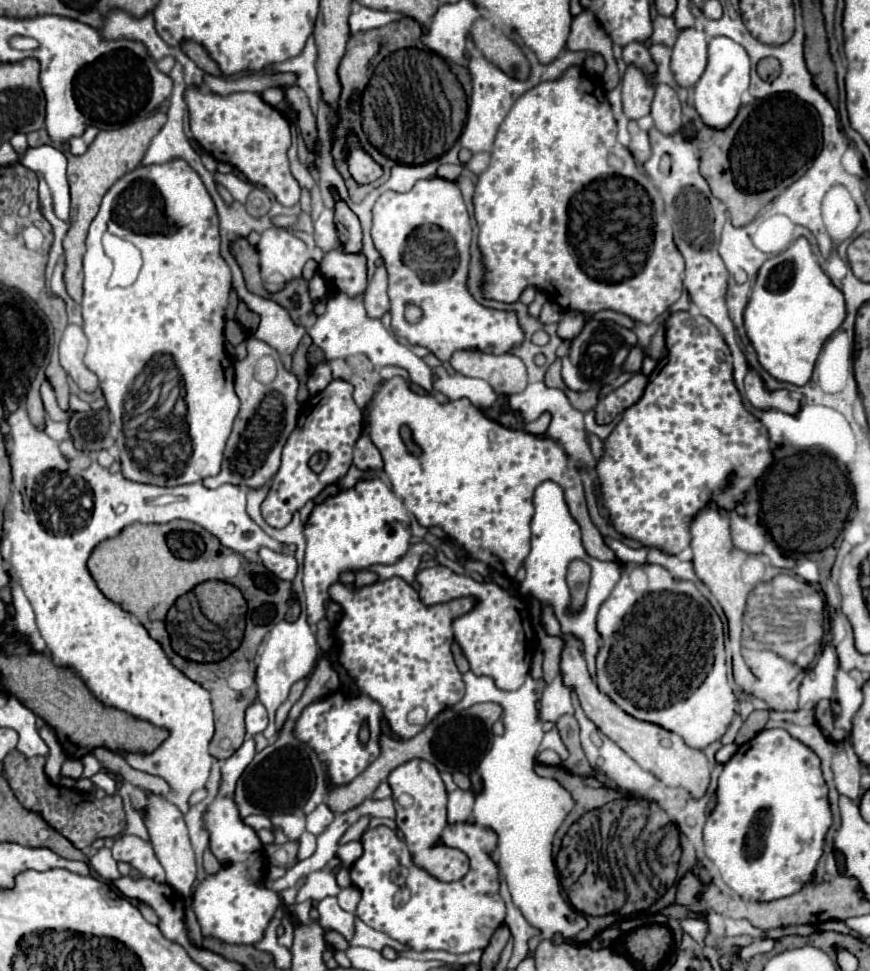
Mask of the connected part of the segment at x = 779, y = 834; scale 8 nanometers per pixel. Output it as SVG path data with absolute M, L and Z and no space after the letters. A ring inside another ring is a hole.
M762 730L724 764L716 808L704 826L704 850L738 896L770 902L810 882L830 824L828 788L818 756L786 730Z

